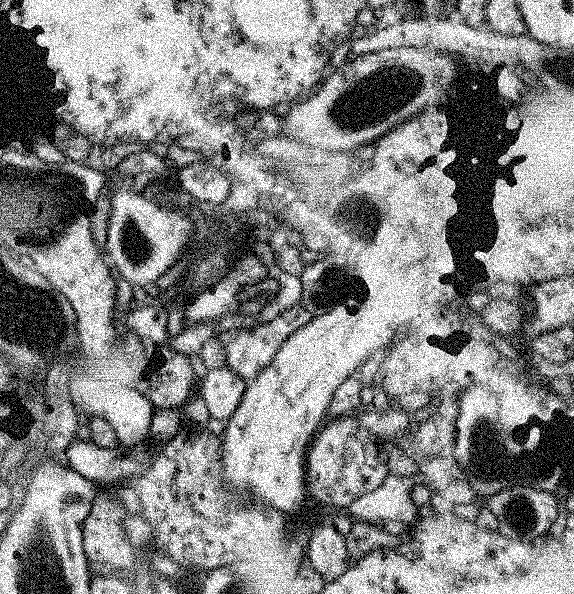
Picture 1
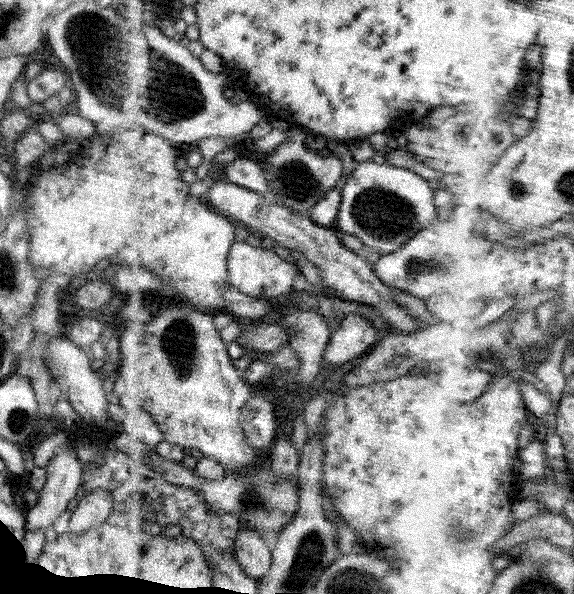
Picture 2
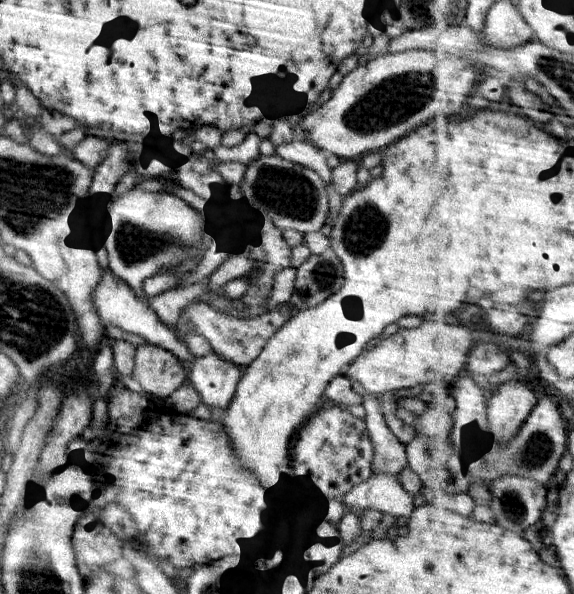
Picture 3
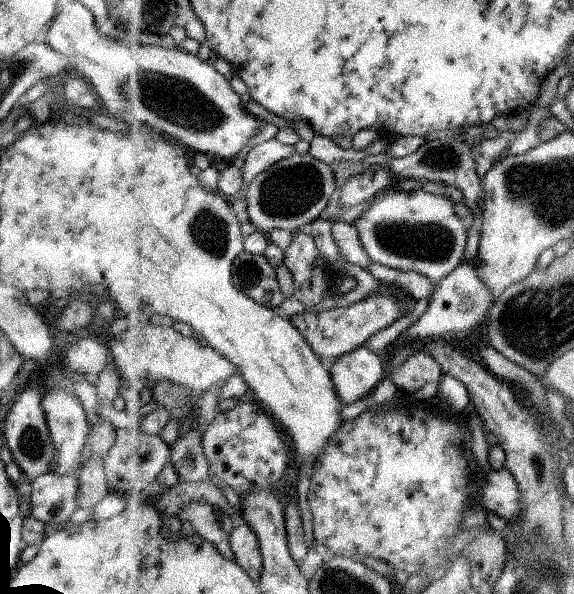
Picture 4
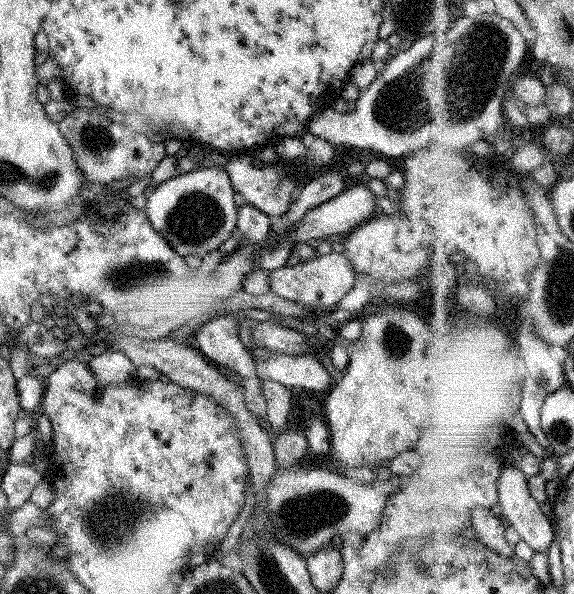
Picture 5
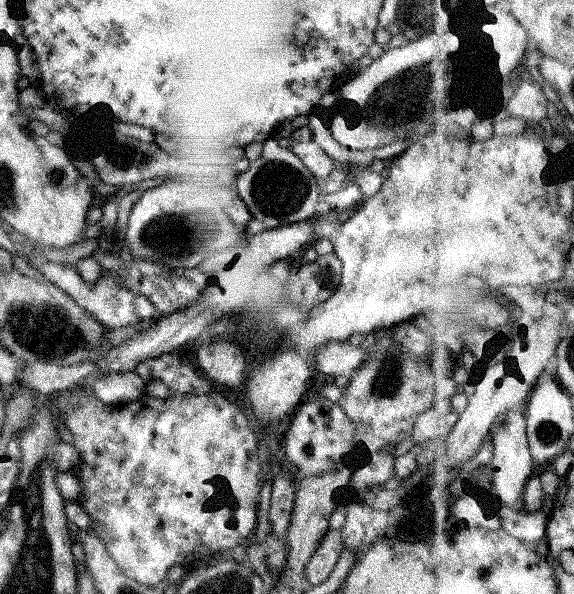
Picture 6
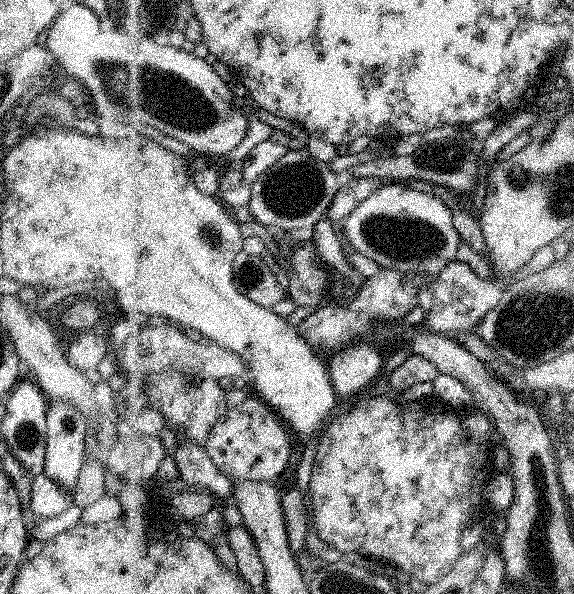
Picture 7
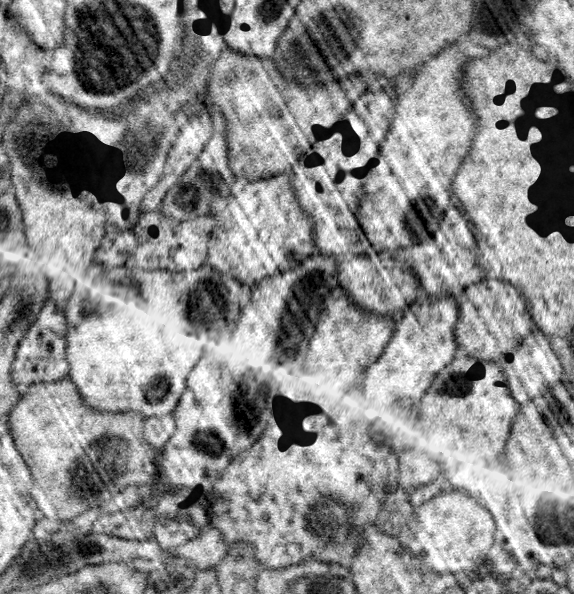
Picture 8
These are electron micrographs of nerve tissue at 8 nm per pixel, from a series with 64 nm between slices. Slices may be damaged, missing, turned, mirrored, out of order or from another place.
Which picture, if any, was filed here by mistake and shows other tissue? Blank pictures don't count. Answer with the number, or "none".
8

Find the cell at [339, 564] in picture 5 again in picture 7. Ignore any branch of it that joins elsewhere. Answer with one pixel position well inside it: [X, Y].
[241, 542]

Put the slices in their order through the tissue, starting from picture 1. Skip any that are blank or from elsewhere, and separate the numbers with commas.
1, 3, 4, 7, 6, 2, 5

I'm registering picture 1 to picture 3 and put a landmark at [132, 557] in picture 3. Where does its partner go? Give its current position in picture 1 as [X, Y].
[140, 564]

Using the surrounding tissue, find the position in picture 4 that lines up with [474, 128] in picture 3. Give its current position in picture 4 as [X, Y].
[99, 128]

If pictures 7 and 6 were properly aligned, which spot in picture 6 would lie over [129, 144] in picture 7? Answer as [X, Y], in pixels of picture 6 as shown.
[444, 144]

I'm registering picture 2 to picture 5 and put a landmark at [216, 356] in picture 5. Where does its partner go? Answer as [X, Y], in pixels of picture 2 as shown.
[358, 346]

